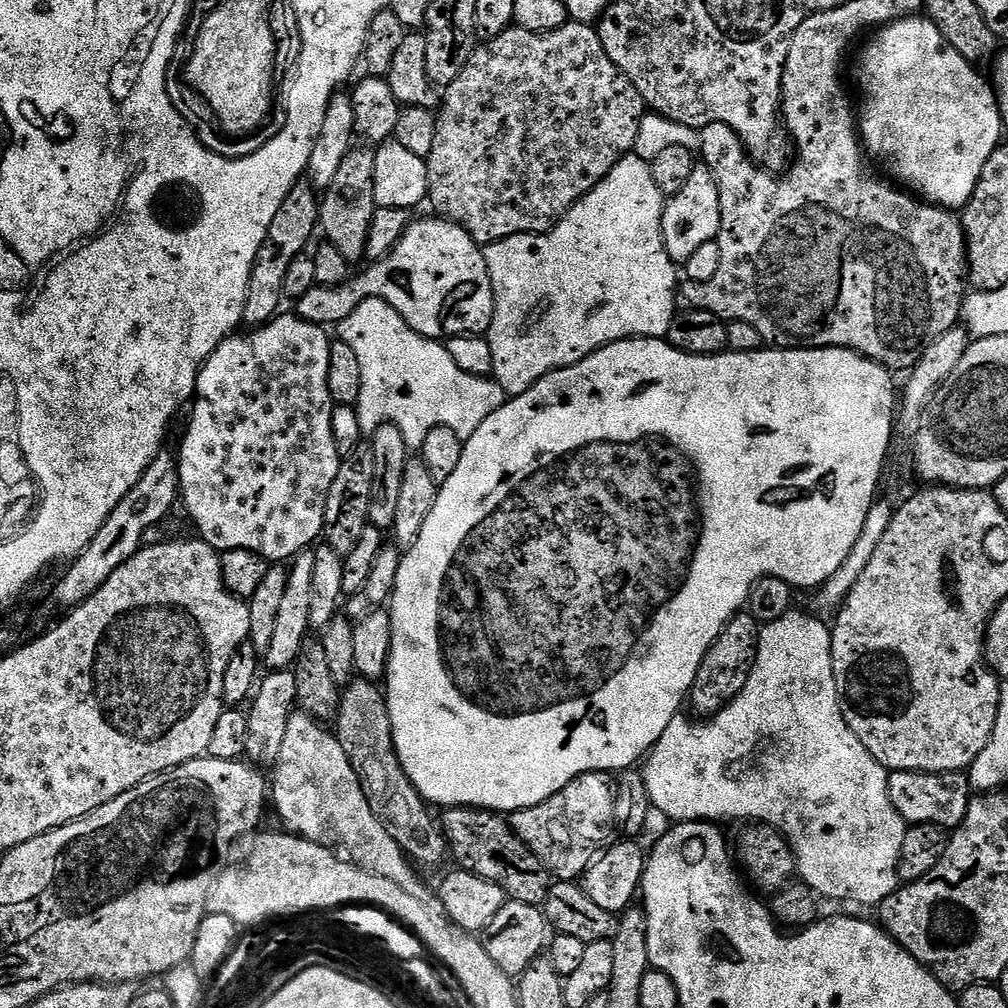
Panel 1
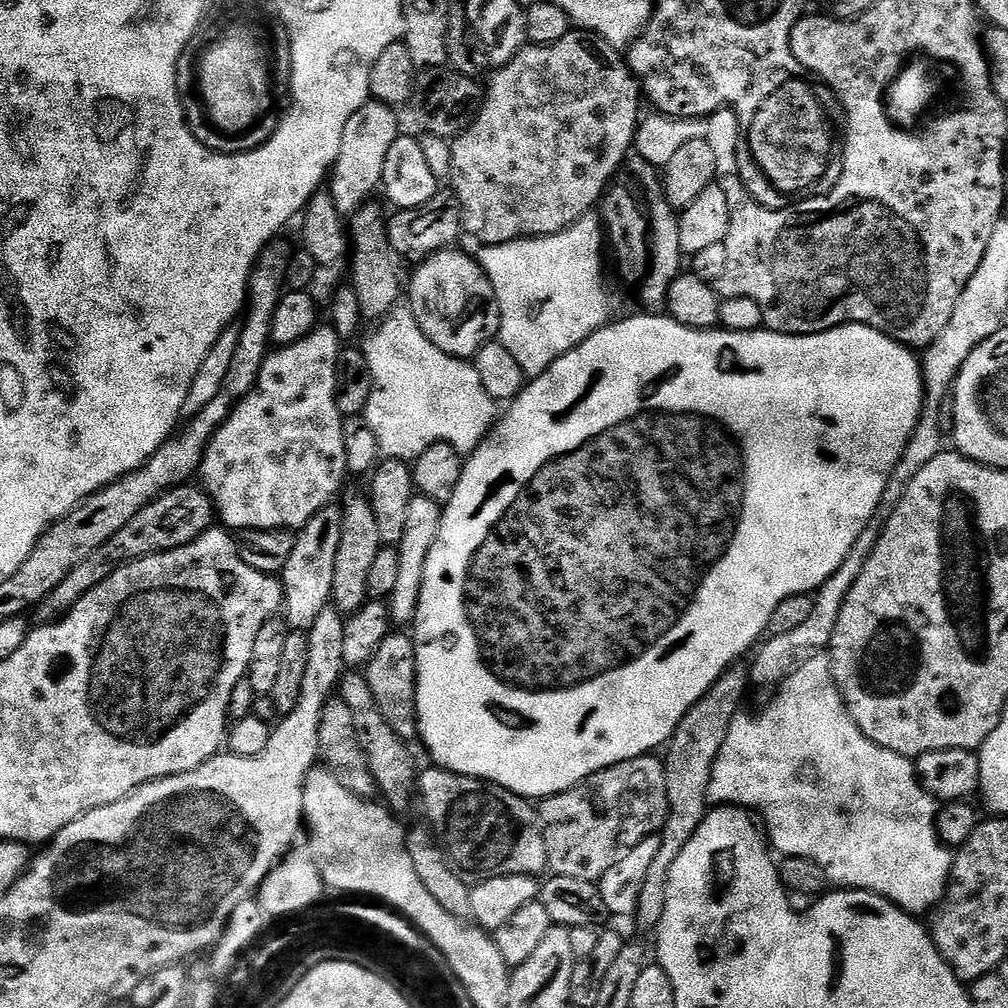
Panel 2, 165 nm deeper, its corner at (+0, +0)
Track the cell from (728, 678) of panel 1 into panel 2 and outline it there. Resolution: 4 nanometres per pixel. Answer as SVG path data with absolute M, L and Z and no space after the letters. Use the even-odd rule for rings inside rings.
M738 668L724 672L712 684L705 695L695 703L683 716L666 745L664 757L664 789L666 801L666 815L664 827L661 829L661 848L641 888L634 913L637 919L652 918L659 920L665 908L665 886L669 878L670 866L674 859L685 848L686 842L694 834L694 830L707 815L707 793L712 763L720 748L720 742L728 725L739 713L740 702L748 687L747 677L742 676Z

